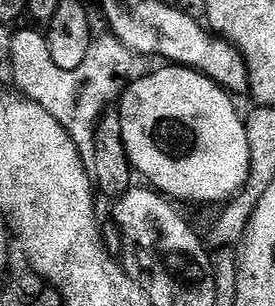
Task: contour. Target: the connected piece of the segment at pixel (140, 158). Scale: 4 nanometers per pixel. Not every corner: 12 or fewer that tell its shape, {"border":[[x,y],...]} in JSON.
{"border":[[202,72],[120,97],[130,165],[171,201],[229,202],[246,120]]}

